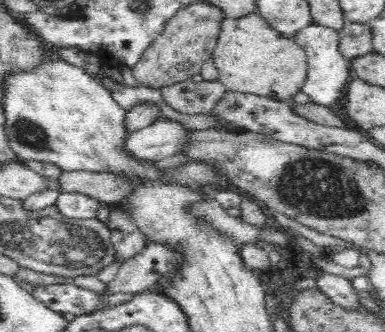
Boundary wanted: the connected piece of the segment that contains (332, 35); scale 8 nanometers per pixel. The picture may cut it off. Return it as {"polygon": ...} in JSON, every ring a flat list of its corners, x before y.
{"polygon":[[312,23,295,34,293,39,306,52,308,58,307,78,300,91,309,96,311,103,326,107,334,105,351,80,349,61,339,50,340,34,328,26]]}

